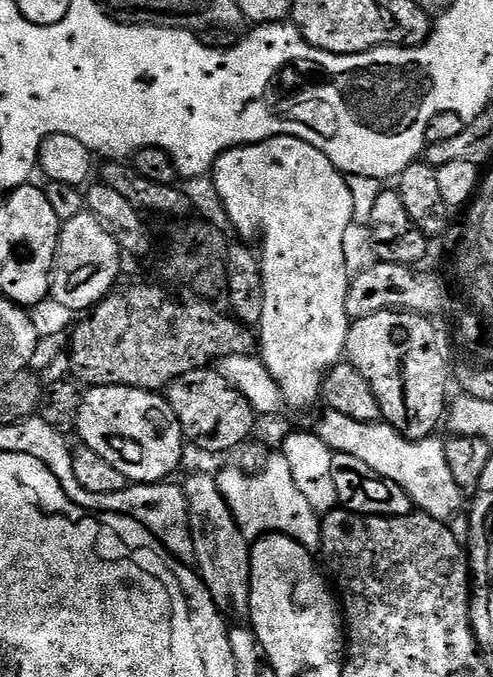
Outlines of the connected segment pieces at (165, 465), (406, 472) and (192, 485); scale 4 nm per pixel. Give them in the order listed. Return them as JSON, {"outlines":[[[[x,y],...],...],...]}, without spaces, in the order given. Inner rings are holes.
{"outlines":[[[[92,386],[81,398],[81,408],[74,429],[80,435],[83,447],[96,451],[106,458],[118,474],[125,476],[134,484],[158,484],[169,479],[168,476],[180,464],[184,456],[186,441],[184,431],[178,422],[178,414],[170,406],[170,402],[160,392],[147,392],[141,388],[130,386]]],[[[331,410],[325,413],[320,420],[318,435],[333,453],[351,454],[358,458],[358,462],[366,462],[370,470],[382,474],[382,478],[398,482],[413,505],[425,516],[448,522],[461,511],[462,493],[458,482],[454,482],[454,474],[450,474],[450,465],[446,463],[443,439],[407,440],[383,422],[354,422],[354,418],[346,418],[346,414]]],[[[192,476],[183,481],[184,498],[188,501],[188,521],[192,527],[194,542],[194,567],[200,573],[206,590],[214,598],[221,612],[241,618],[247,617],[250,606],[250,558],[252,549],[249,540],[238,530],[238,522],[222,498],[216,484],[216,476]]]]}

